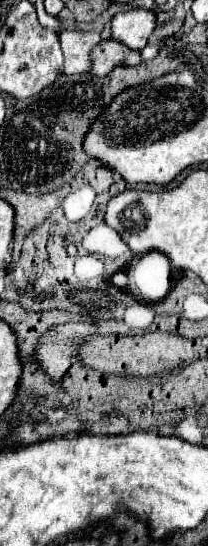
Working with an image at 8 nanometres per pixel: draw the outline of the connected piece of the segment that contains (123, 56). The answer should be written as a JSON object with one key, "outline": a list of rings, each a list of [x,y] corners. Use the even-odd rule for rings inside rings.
{"outline":[[[101,41],[91,49],[91,73],[105,77],[109,71],[113,71],[119,65],[139,65],[141,55],[139,51],[127,49],[119,41]]]}

